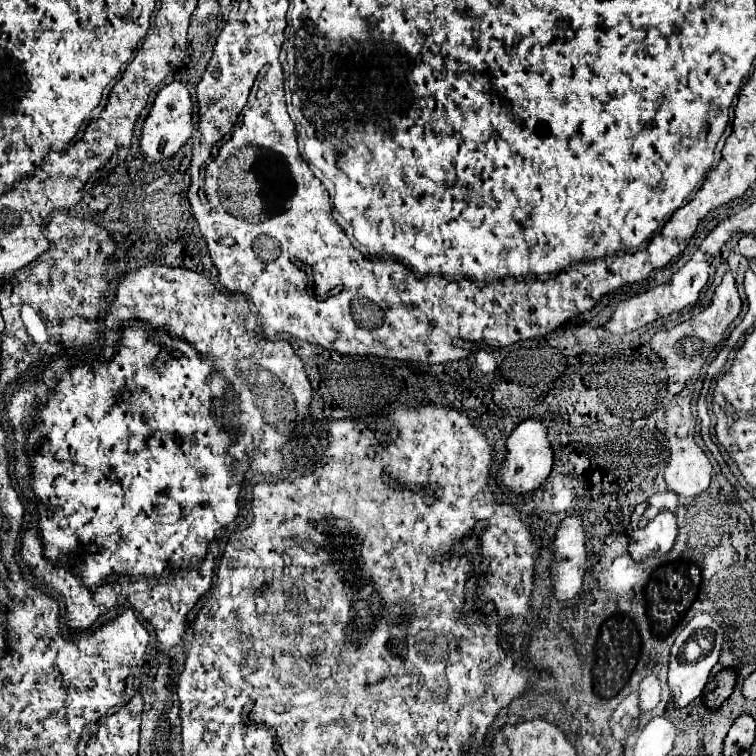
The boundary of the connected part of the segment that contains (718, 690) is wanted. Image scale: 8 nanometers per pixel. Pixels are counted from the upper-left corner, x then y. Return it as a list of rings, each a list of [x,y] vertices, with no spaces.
[[[723,668],[719,674],[715,674],[715,678],[705,688],[705,704],[709,708],[721,706],[721,702],[731,696],[735,688],[735,680],[737,680],[735,668]]]

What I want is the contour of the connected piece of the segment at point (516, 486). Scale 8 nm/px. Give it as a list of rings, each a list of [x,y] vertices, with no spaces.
[[[527,418],[513,430],[513,434],[507,438],[505,464],[497,474],[499,488],[503,492],[507,492],[507,494],[531,492],[547,480],[547,476],[553,468],[553,448],[549,444],[547,434],[549,434],[549,422],[543,418]]]

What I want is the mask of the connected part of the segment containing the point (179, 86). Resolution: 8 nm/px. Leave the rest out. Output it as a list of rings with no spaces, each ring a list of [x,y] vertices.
[[[175,80],[167,86],[163,86],[147,114],[147,120],[143,124],[143,136],[141,136],[141,150],[145,160],[157,162],[163,158],[169,158],[169,154],[175,154],[193,132],[193,102],[187,88],[187,82]]]

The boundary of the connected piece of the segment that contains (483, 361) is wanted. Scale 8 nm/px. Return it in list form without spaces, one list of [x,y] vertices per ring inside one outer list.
[[[481,350],[481,352],[475,354],[475,364],[477,364],[477,368],[479,368],[483,374],[493,374],[495,368],[497,368],[495,358],[493,358],[489,352],[485,352],[485,350]]]

